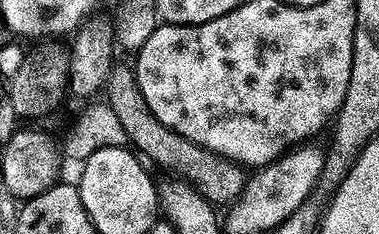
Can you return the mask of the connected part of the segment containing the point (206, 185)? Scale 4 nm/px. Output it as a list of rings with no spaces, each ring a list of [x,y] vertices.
[[[117,61],[112,64],[103,91],[104,94],[107,93],[106,104],[117,114],[130,144],[146,160],[151,159],[161,167],[169,167],[171,169],[168,170],[176,171],[195,185],[206,200],[214,205],[227,205],[239,197],[245,180],[242,168],[226,157],[209,152],[208,149],[193,144],[191,140],[165,127],[150,110],[149,103],[146,102],[145,95],[142,95],[140,85],[136,81],[135,70],[128,62],[125,64]]]

